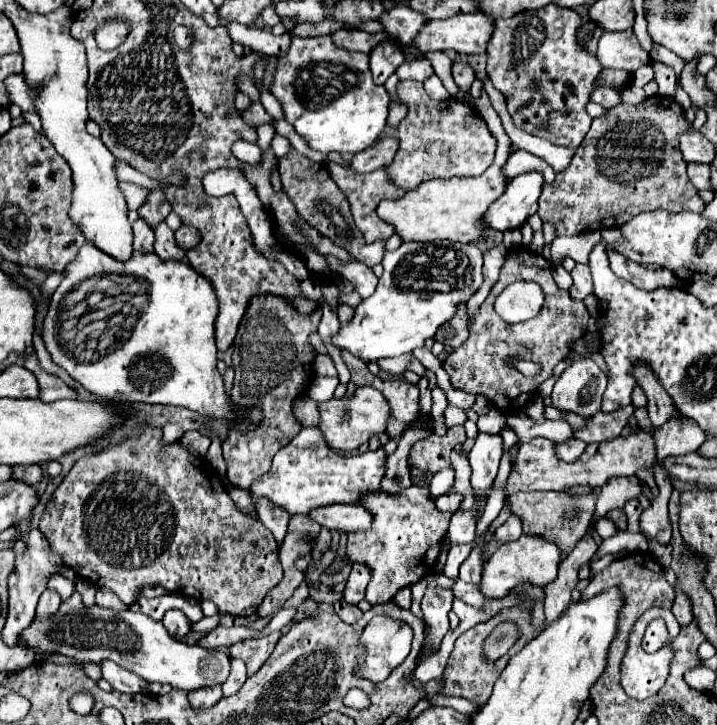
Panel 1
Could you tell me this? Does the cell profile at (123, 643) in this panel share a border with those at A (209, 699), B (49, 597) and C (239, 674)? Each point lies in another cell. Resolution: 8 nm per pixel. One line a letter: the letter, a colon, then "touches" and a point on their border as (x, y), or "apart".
A: touches (204, 687)
B: touches (50, 613)
C: touches (228, 673)

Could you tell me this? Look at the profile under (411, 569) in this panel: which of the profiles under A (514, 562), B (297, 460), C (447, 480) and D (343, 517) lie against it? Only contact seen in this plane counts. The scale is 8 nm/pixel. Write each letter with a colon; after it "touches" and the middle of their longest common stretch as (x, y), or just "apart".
A: apart
B: touches (365, 494)
C: touches (428, 496)
D: touches (371, 520)

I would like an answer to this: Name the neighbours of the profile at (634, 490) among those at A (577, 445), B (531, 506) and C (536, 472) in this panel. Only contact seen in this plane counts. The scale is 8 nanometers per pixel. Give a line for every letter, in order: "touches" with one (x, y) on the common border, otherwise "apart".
A: apart
B: touches (595, 504)
C: touches (614, 477)

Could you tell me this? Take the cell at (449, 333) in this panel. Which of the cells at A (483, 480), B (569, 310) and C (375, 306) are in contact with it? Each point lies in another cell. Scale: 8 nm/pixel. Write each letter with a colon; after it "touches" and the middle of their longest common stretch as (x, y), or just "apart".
A: apart
B: touches (467, 336)
C: touches (448, 319)

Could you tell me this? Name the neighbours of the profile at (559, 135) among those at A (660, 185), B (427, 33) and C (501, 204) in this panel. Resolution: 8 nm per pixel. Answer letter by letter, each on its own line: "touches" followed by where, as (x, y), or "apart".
A: touches (586, 135)
B: touches (489, 36)
C: apart

